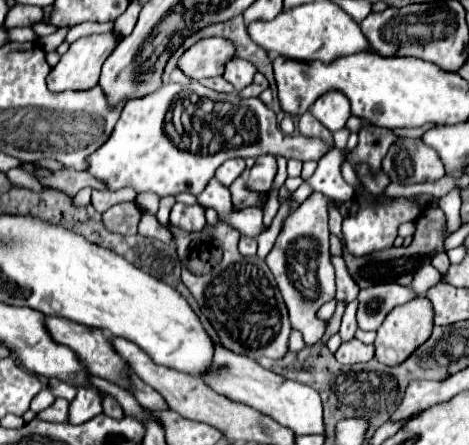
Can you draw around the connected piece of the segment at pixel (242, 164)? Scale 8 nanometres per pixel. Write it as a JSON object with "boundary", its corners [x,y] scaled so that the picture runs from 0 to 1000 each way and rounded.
{"boundary":[[[486,357],[482,366],[473,366],[461,384],[461,402],[469,402],[469,411],[478,411],[482,420],[520,389],[525,380],[525,362],[520,357]]]}

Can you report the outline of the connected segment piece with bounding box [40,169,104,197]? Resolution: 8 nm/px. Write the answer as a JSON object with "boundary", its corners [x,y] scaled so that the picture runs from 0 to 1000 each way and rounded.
{"boundary":[[[158,380],[111,384],[102,398],[90,398],[85,411],[94,420],[128,425],[128,429],[145,434],[149,443],[158,443],[173,425],[194,413],[198,425],[222,425],[222,416],[205,398],[194,396],[183,384],[162,384]]]}

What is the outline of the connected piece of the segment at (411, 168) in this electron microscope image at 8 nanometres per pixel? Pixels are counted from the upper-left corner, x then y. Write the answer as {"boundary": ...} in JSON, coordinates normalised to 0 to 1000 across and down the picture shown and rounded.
{"boundary":[[[861,312],[840,321],[827,335],[814,375],[832,402],[849,411],[930,407],[951,389],[934,344],[900,321],[900,312]]]}

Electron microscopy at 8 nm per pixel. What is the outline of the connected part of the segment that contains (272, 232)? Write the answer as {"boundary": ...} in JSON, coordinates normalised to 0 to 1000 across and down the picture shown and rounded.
{"boundary":[[[597,470],[593,483],[588,483],[588,492],[584,492],[584,501],[576,506],[576,515],[567,515],[559,528],[546,533],[546,542],[550,542],[550,578],[567,578],[576,569],[576,560],[580,560],[588,533],[593,533],[593,524],[597,524],[597,501],[601,501],[606,483],[610,483],[610,474]]]}

